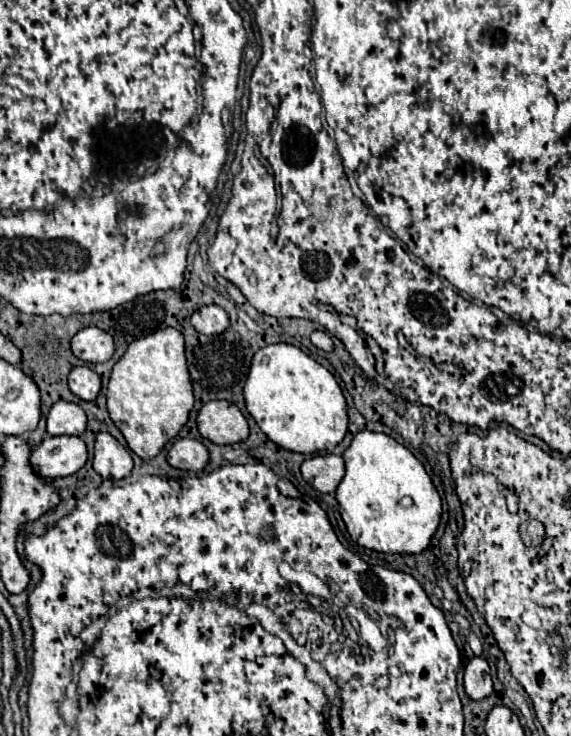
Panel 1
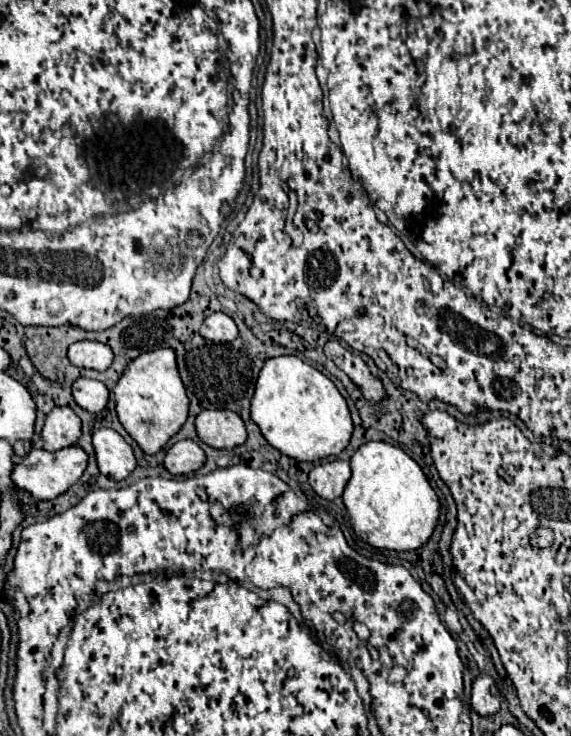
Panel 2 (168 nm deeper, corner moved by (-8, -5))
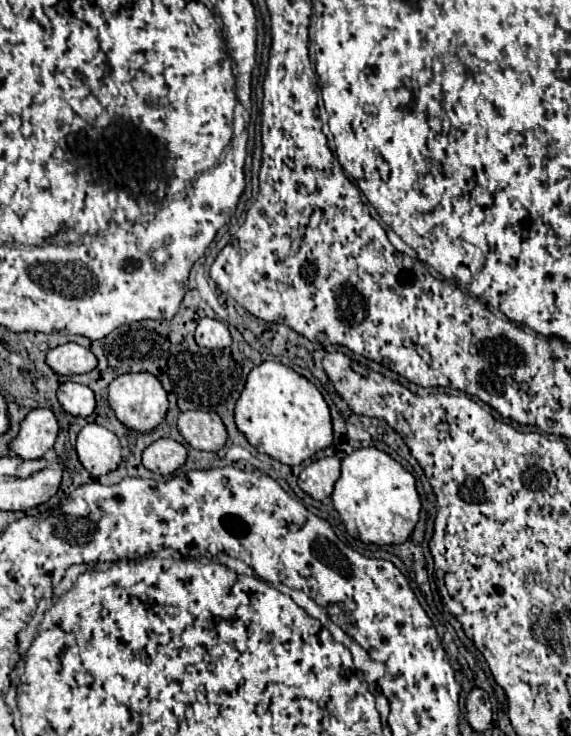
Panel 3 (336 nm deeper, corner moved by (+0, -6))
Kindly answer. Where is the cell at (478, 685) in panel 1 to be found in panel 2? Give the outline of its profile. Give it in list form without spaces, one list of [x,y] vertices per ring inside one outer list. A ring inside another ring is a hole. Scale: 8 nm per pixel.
[[[478,677],[472,685],[472,707],[478,715],[488,717],[500,709],[502,695],[492,677]]]

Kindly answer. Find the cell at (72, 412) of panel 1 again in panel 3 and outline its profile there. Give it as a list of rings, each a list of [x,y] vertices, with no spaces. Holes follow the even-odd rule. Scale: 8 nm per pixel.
[[[36,408],[22,420],[20,434],[12,440],[10,448],[24,460],[42,458],[54,448],[58,430],[60,426],[54,412],[48,408]]]

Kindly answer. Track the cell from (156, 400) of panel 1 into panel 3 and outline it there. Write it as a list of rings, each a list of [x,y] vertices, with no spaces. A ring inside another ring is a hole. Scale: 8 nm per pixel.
[[[128,372],[114,378],[108,386],[108,404],[116,418],[130,430],[140,434],[150,434],[160,426],[168,412],[168,394],[162,388],[160,380],[150,372]]]

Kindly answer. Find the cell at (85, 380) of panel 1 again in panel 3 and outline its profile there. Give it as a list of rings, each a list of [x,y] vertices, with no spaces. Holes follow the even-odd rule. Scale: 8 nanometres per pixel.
[[[64,382],[58,388],[58,400],[66,412],[74,416],[84,416],[84,418],[90,416],[96,406],[94,392],[88,386],[76,384],[76,382]]]

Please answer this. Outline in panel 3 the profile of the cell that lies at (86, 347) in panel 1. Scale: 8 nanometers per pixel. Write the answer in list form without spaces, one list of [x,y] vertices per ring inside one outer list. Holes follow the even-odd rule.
[[[68,342],[62,346],[56,346],[54,350],[48,352],[46,362],[50,364],[50,368],[58,374],[84,374],[90,372],[98,366],[98,358],[84,346],[76,344],[76,342]]]

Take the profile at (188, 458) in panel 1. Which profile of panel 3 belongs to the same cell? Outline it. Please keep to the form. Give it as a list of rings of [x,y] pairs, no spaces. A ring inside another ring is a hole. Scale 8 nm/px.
[[[160,438],[144,450],[142,464],[156,474],[168,476],[176,472],[180,466],[184,466],[186,458],[188,452],[180,442],[174,442],[170,438]]]

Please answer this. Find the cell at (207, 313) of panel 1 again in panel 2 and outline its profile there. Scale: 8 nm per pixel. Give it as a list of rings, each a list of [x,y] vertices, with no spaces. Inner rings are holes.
[[[212,313],[204,319],[200,335],[212,343],[230,343],[238,337],[238,327],[226,313]]]

